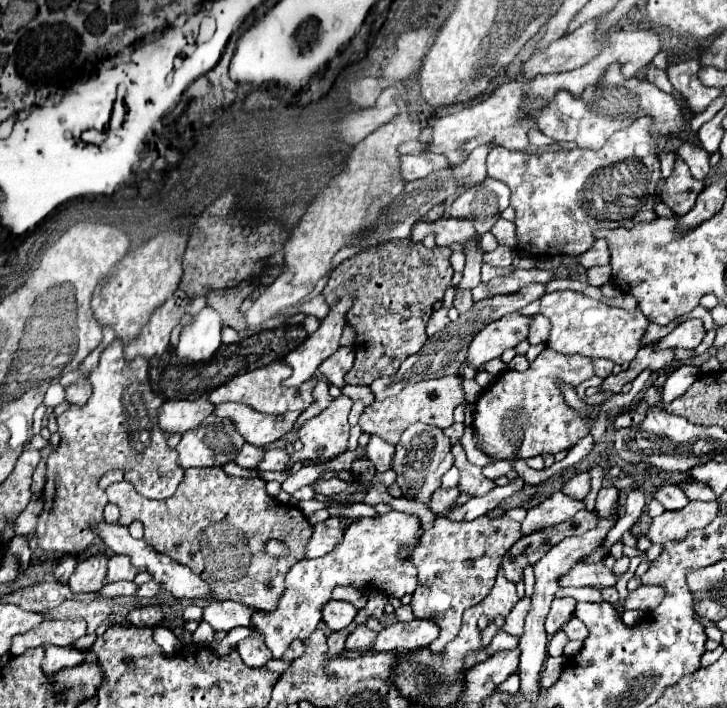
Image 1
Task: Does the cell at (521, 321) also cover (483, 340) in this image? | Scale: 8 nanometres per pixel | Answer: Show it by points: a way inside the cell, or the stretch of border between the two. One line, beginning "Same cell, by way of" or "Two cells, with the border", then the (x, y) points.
Same cell, by way of (496, 336)

